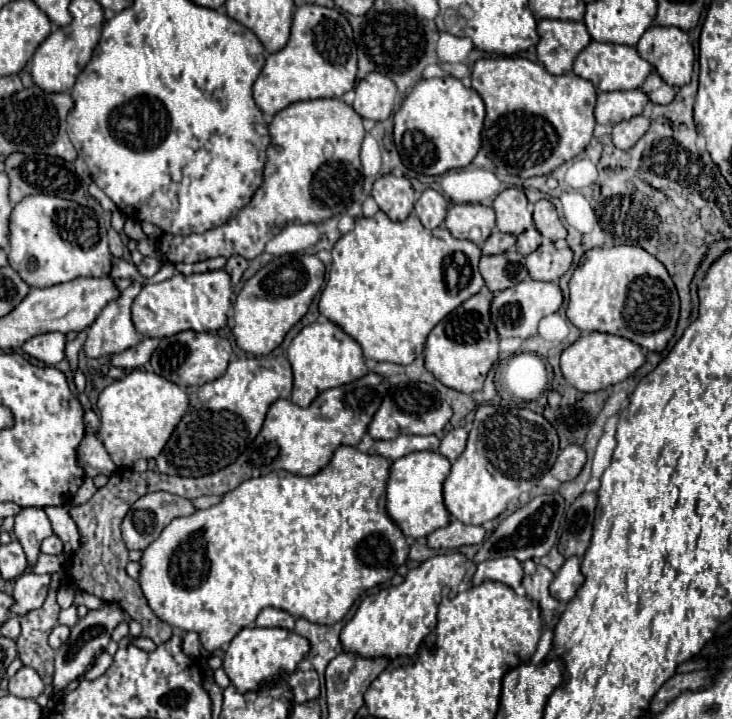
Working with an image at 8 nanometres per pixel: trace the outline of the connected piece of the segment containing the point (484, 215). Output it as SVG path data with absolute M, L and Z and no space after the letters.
M453 204L447 212L445 226L455 238L465 238L483 246L495 230L495 212L483 204Z

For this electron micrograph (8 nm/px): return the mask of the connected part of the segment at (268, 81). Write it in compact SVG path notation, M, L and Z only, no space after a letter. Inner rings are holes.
M307 4L293 14L291 36L285 48L265 58L265 66L253 84L253 100L263 114L275 116L293 102L341 98L355 86L355 76L357 48L347 18L339 10Z

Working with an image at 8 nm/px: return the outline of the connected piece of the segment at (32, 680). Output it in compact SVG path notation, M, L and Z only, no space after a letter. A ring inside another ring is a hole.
M21 668L11 680L9 680L9 692L17 698L37 698L43 692L45 684L41 676L33 668Z

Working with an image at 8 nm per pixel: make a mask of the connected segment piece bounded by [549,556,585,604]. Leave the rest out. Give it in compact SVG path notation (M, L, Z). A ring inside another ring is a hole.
M567 558L559 574L555 576L551 584L551 596L557 598L559 602L567 604L579 590L579 586L585 582L585 576L581 574L581 560L579 558Z

